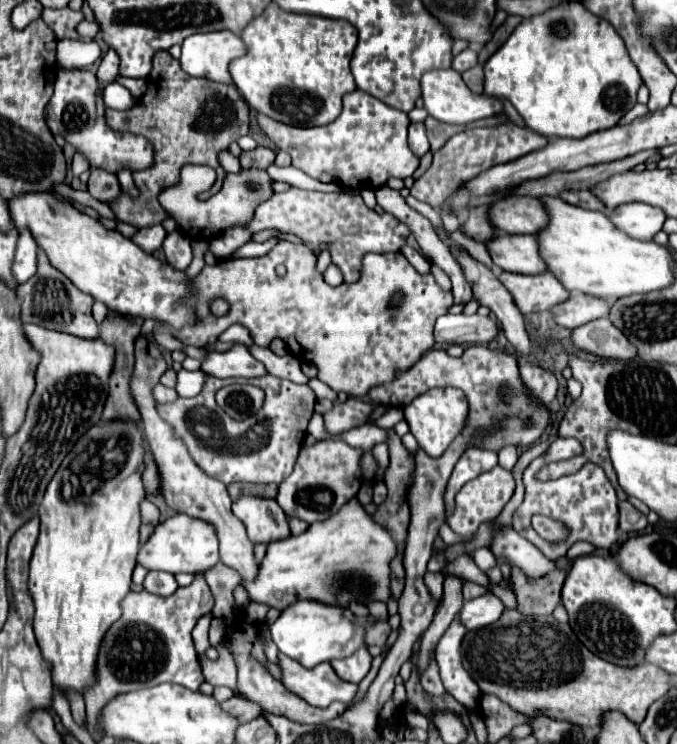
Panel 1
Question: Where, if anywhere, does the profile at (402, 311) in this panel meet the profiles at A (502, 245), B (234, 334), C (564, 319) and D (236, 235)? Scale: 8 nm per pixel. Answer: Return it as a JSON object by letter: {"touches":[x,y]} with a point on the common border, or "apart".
{"A":"apart","B":{"touches":[243,326]},"C":"apart","D":{"touches":[362,264]}}

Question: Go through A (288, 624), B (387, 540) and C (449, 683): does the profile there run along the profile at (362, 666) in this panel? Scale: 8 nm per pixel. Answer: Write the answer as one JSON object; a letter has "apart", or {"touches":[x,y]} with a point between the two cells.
{"A":{"touches":[347,656]},"B":"apart","C":"apart"}

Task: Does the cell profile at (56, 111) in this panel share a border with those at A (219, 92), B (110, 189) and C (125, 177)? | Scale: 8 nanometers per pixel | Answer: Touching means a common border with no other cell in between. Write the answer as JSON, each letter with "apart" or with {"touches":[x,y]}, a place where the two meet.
{"A":{"touches":[133,134]},"B":{"touches":[104,169]},"C":{"touches":[124,166]}}

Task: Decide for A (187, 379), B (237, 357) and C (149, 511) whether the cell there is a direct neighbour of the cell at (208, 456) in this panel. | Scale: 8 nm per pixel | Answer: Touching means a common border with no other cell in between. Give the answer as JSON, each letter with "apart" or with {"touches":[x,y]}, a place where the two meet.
{"A":{"touches":[198,394]},"B":{"touches":[221,378]},"C":"apart"}

